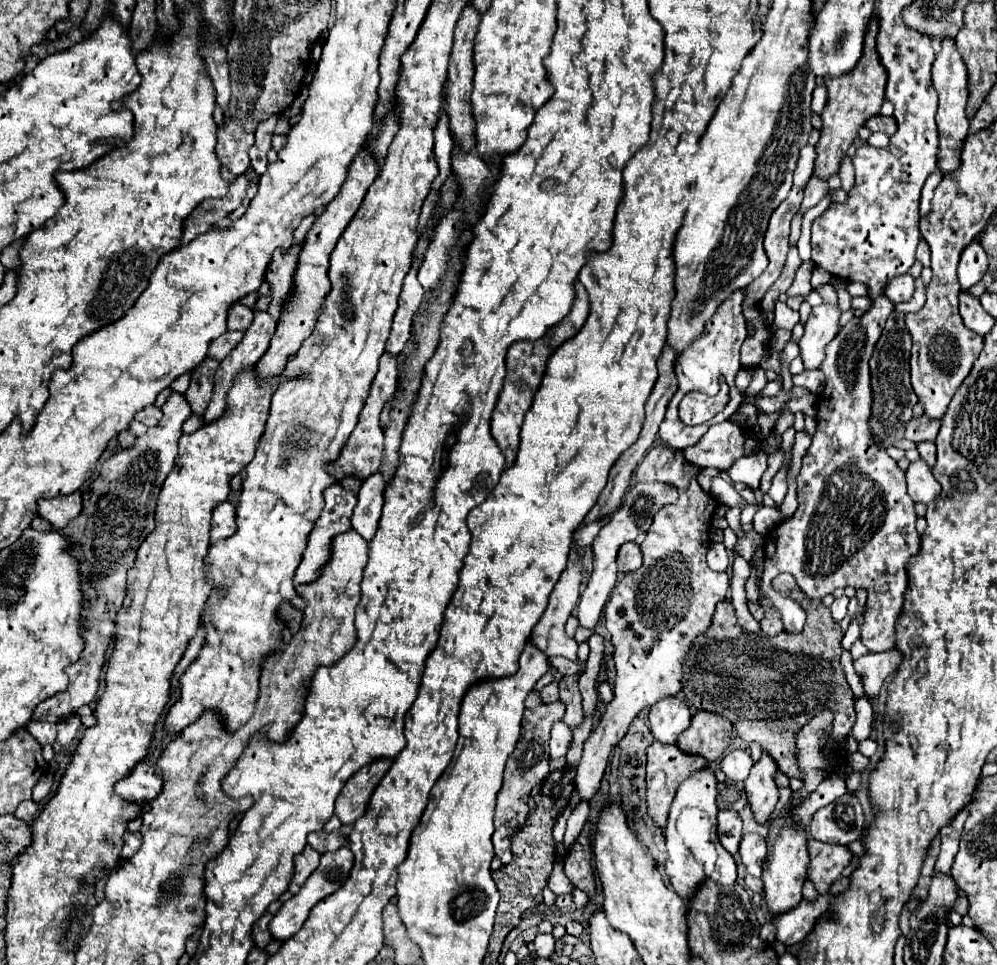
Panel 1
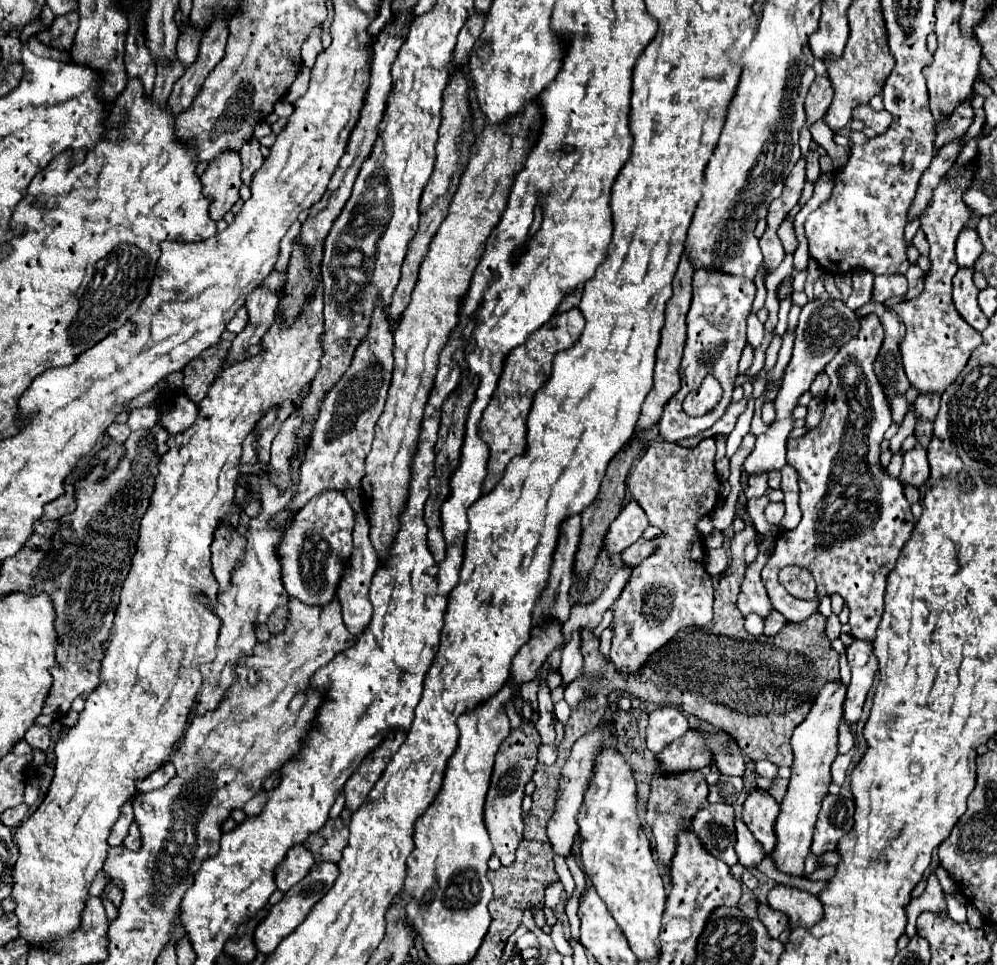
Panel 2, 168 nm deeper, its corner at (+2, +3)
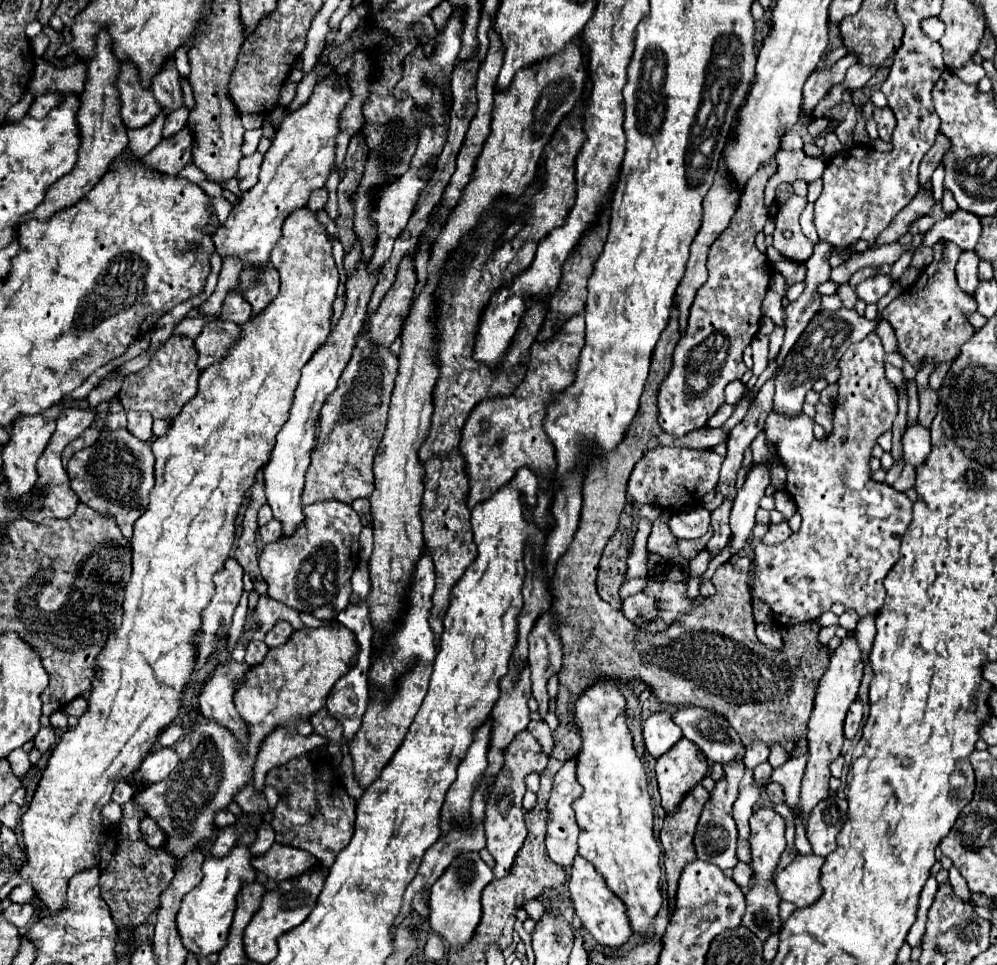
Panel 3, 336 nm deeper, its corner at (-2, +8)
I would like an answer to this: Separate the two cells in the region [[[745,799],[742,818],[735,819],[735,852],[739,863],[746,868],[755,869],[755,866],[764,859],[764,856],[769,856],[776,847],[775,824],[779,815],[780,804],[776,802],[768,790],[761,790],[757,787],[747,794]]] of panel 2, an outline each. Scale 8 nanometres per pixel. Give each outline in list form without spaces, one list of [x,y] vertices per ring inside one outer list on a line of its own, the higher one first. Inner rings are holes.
[[[754,788],[743,802],[742,819],[753,837],[760,843],[764,856],[774,852],[776,847],[775,824],[780,804],[768,790]]]
[[[742,818],[735,819],[735,831],[735,852],[739,863],[746,868],[755,869],[755,866],[764,859],[760,843],[753,837]]]

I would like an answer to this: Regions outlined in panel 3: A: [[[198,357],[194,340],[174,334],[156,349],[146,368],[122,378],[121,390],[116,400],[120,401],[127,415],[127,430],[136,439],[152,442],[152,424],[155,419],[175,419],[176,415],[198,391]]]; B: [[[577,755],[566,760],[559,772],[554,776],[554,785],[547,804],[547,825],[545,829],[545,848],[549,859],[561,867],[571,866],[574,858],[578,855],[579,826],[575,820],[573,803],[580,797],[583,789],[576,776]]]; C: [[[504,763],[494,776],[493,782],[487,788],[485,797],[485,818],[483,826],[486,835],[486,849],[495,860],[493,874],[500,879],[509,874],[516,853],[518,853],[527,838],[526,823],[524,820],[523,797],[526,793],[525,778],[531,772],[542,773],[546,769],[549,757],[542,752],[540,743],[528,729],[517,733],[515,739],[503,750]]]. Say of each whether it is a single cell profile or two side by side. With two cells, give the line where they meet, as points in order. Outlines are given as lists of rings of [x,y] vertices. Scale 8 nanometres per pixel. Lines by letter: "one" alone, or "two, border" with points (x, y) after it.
A: two, border (126, 411), (144, 410), (155, 418)
B: one
C: one

